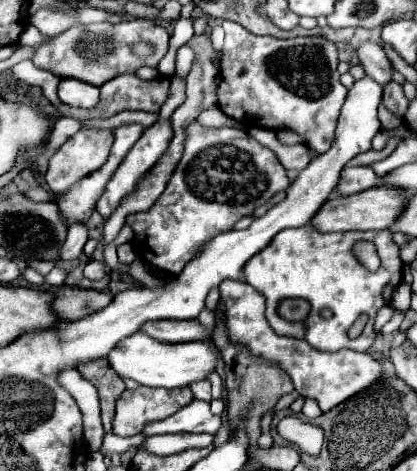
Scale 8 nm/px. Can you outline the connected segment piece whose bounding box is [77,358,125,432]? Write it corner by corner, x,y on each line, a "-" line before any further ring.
107,358
91,360
85,364
77,364
77,370
87,378
99,392
99,402
101,402
101,422
105,432
111,432
111,420
115,414
115,402
125,390
123,380
115,374
115,370
109,366

